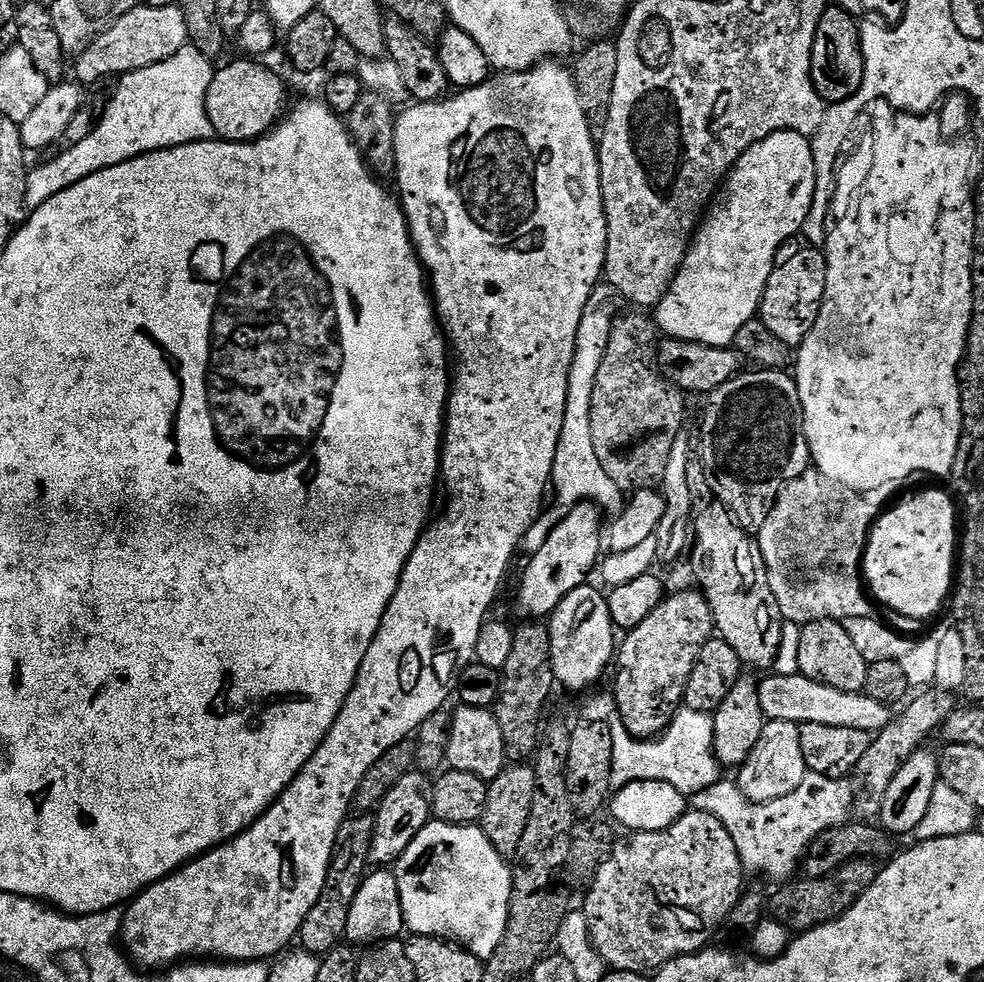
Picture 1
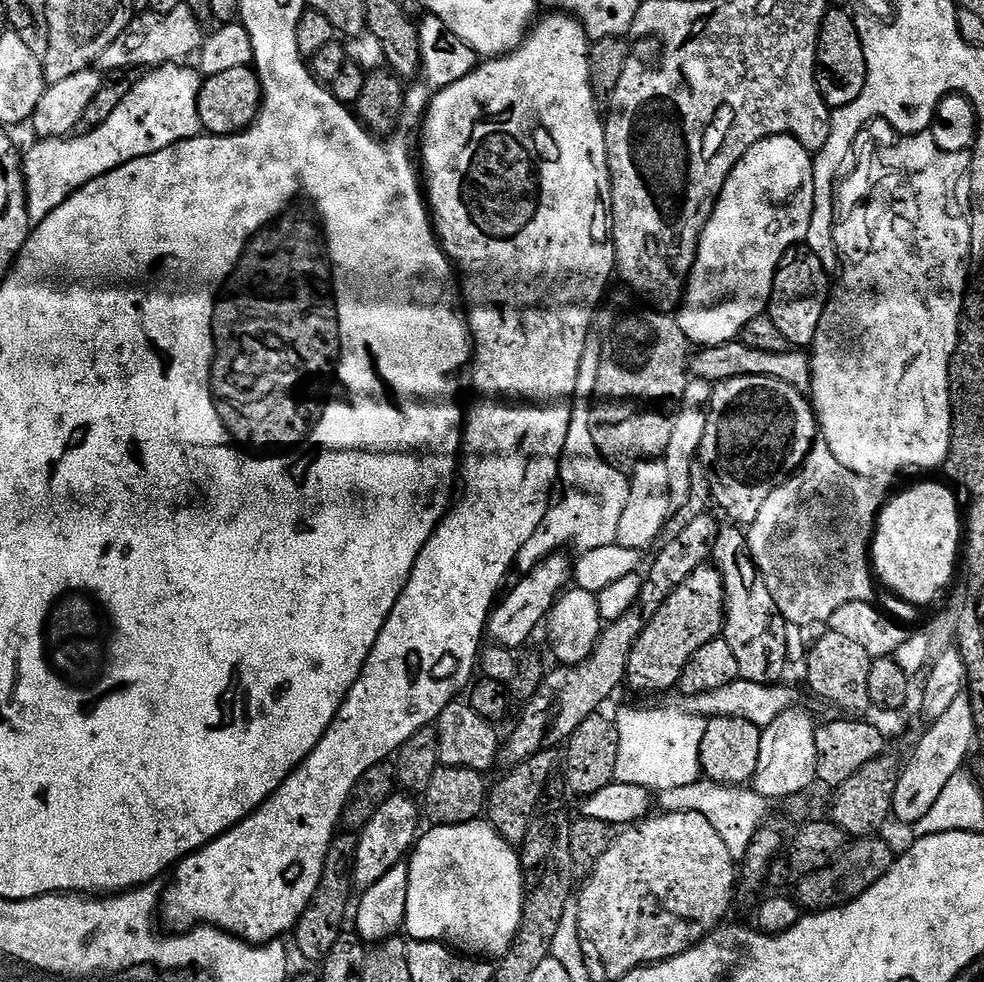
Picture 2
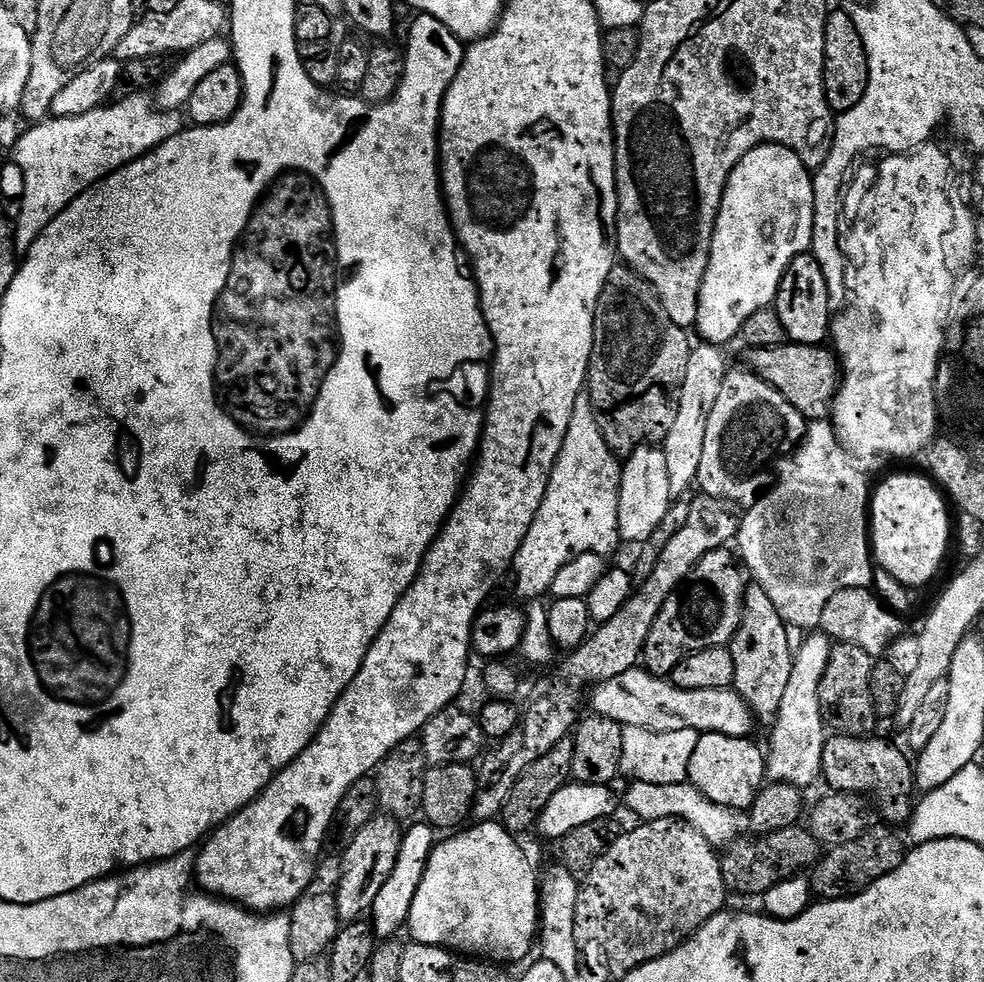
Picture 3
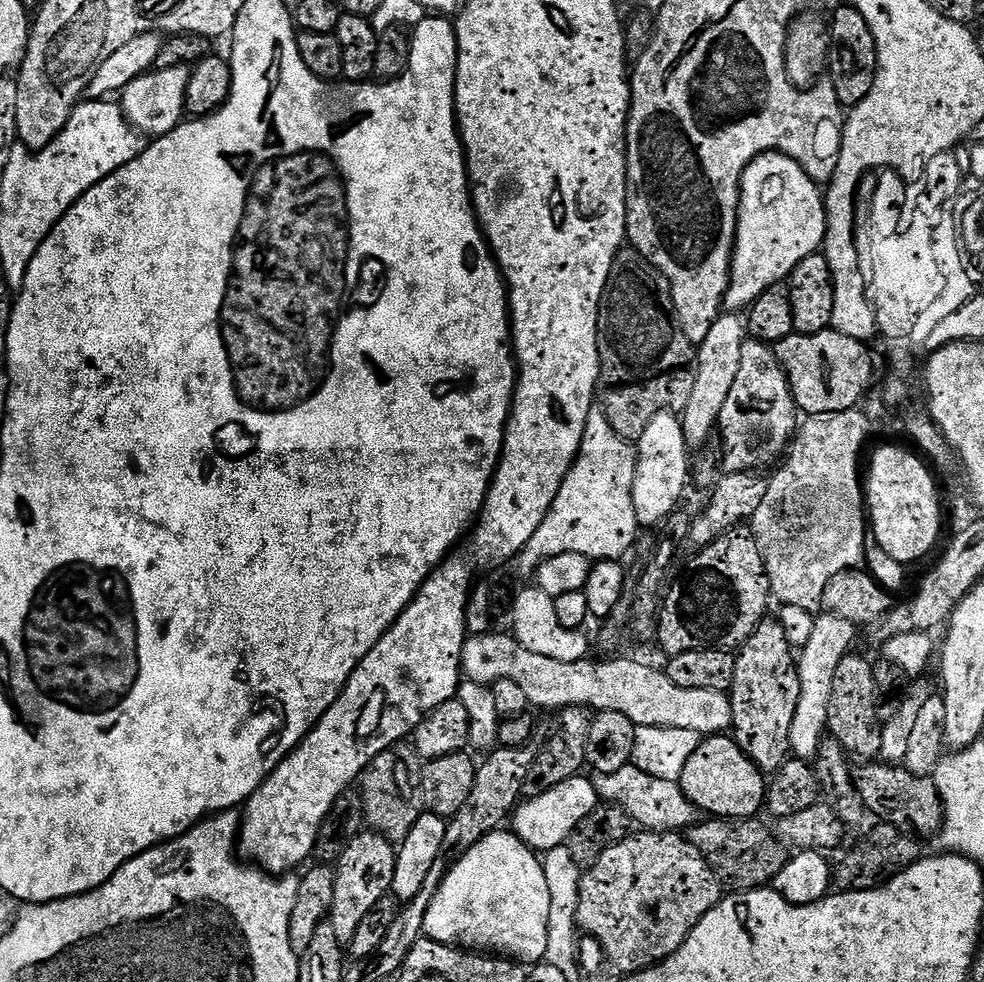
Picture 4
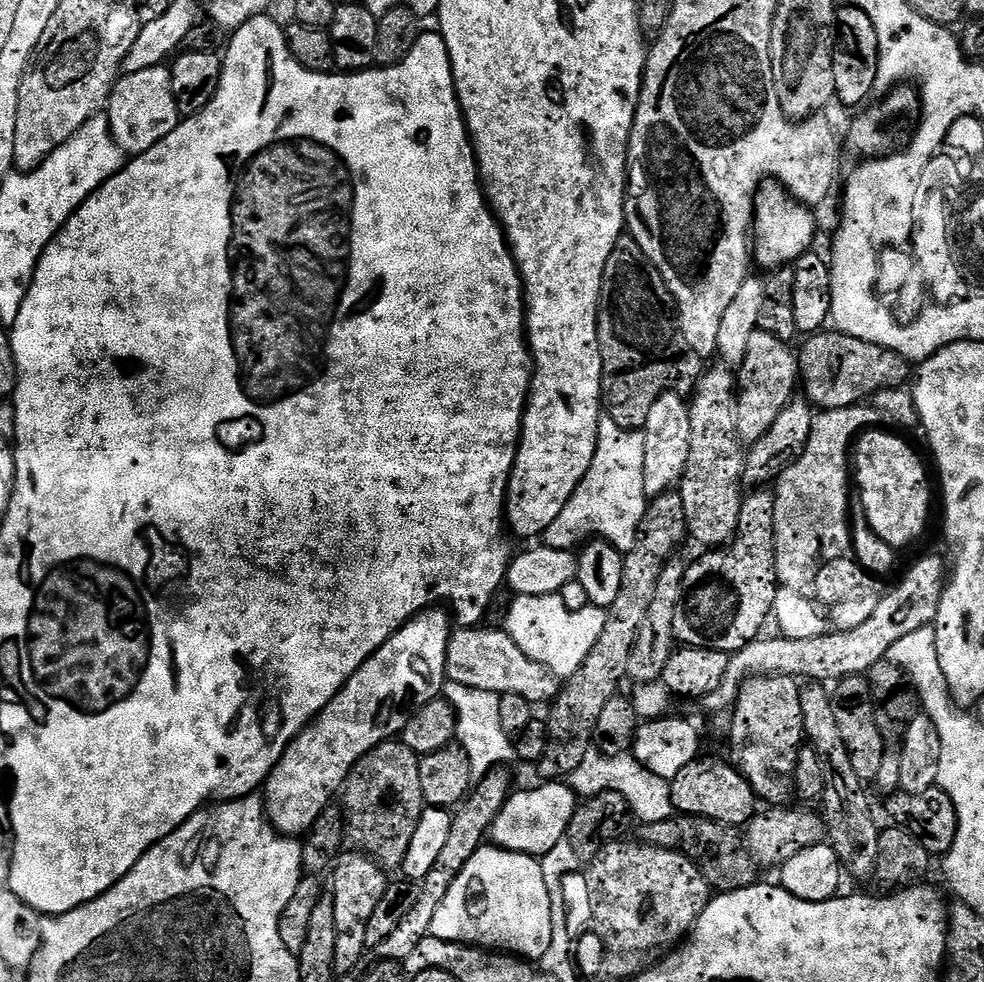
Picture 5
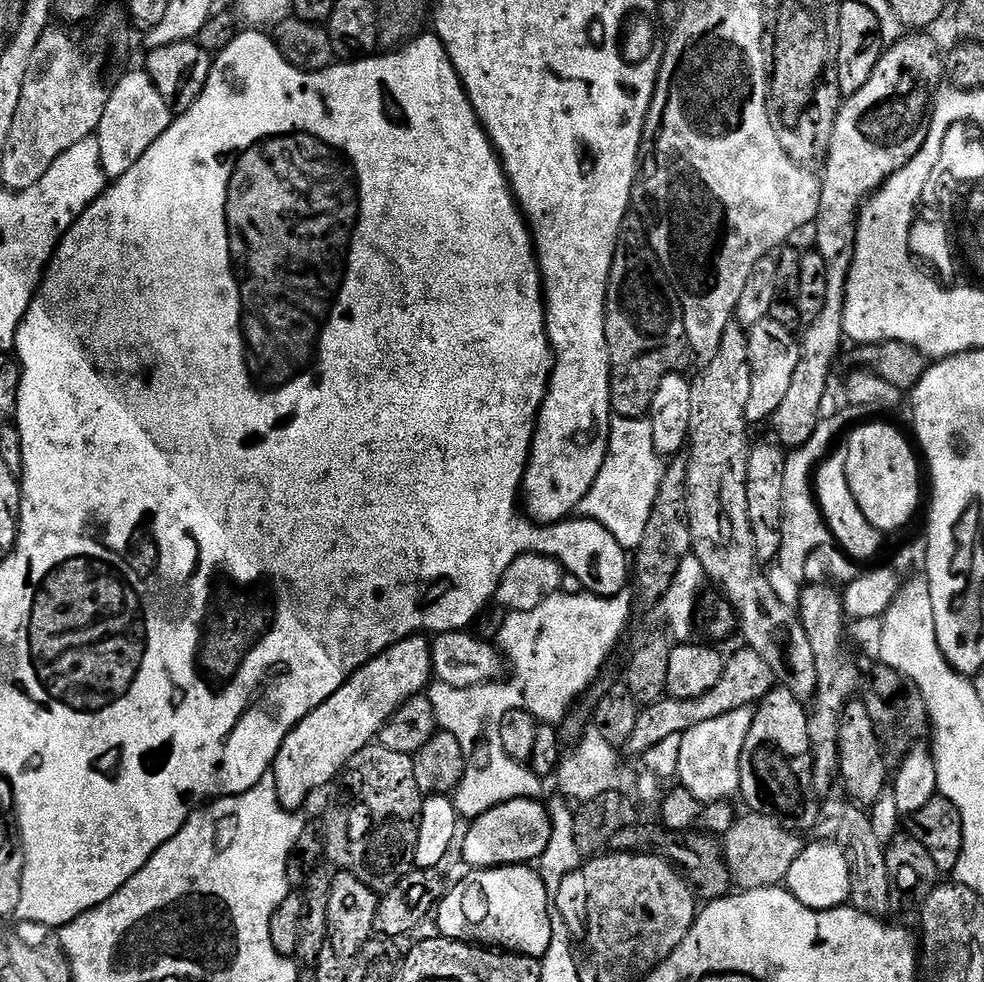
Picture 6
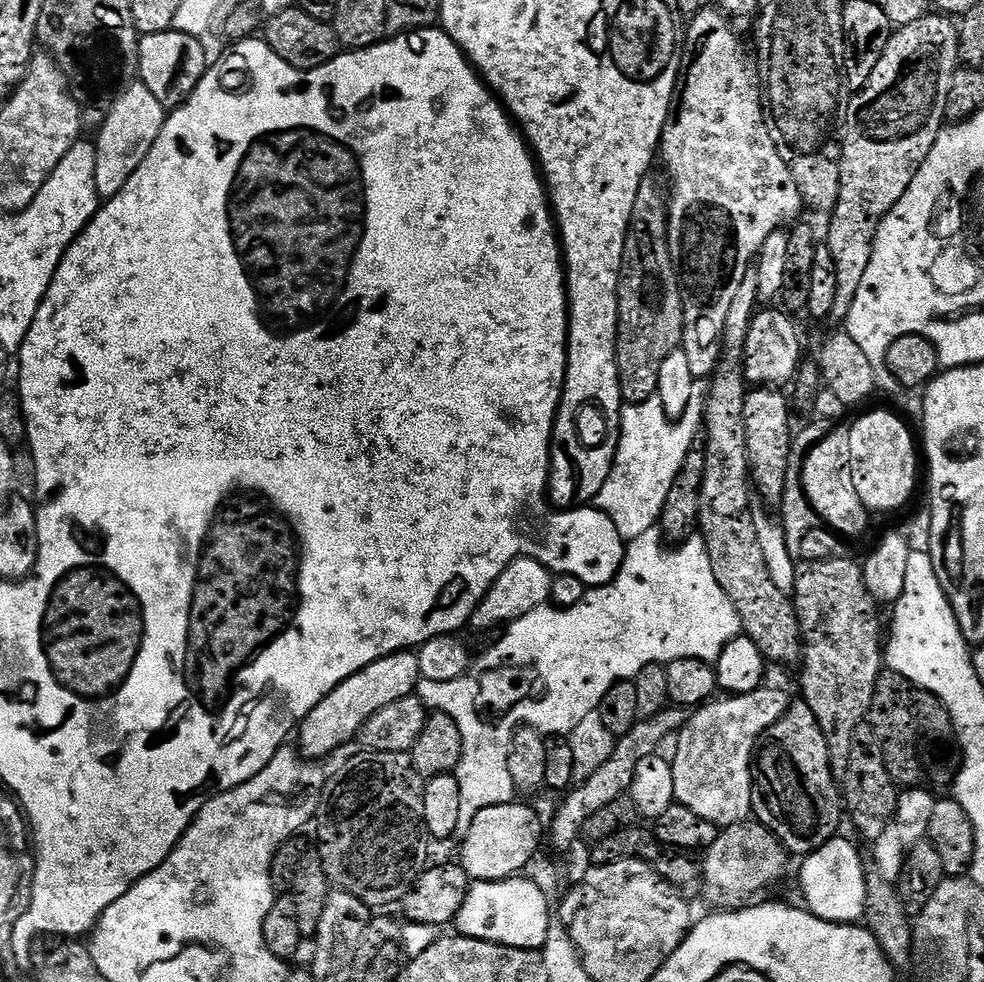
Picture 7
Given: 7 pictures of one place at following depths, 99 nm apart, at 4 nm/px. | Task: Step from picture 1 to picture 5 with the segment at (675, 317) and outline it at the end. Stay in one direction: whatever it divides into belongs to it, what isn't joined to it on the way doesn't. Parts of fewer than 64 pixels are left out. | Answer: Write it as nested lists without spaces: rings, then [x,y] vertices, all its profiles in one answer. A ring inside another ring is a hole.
[[[765,179],[757,188],[754,197],[754,260],[764,267],[764,270],[775,270],[785,266],[795,265],[796,259],[813,247],[812,239],[816,236],[816,220],[812,217],[813,209],[807,204],[801,204],[787,188],[778,180]]]

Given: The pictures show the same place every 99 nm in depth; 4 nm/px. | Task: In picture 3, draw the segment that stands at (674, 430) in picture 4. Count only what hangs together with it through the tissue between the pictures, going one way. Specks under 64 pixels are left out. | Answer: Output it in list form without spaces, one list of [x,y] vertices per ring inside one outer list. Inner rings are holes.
[[[640,445],[633,449],[629,455],[630,459],[623,463],[620,477],[620,500],[619,500],[619,532],[621,539],[625,542],[647,543],[651,540],[654,531],[661,524],[662,519],[666,518],[669,508],[674,503],[672,494],[672,473],[670,471],[670,459],[668,459],[665,449],[654,448],[655,445]]]

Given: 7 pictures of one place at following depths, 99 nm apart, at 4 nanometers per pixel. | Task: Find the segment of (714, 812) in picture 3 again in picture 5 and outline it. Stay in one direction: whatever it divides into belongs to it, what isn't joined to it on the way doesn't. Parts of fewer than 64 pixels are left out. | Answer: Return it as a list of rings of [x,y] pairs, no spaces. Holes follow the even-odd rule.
[[[595,750],[588,752],[586,758],[582,758],[578,770],[572,772],[570,787],[580,798],[597,796],[603,792],[622,794],[622,798],[626,798],[628,803],[629,813],[635,819],[637,816],[640,824],[669,820],[674,814],[671,783],[644,768],[642,762],[636,760],[632,754],[606,757]]]

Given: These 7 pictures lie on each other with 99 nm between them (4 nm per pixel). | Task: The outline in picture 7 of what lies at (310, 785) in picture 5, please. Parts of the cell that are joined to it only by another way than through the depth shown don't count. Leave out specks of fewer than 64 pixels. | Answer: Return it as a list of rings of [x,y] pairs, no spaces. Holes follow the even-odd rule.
[[[405,650],[395,652],[393,656],[386,656],[366,666],[361,672],[356,672],[346,678],[332,691],[329,696],[322,698],[308,716],[303,717],[298,725],[300,736],[299,751],[312,760],[320,760],[331,752],[336,752],[347,740],[355,741],[362,727],[368,719],[382,706],[390,706],[390,702],[398,702],[402,698],[413,695],[417,691],[422,677],[416,652]]]

